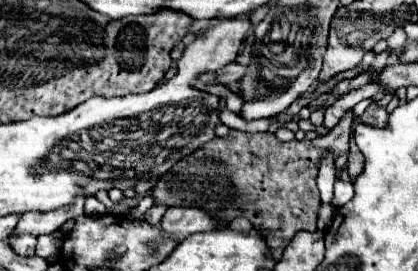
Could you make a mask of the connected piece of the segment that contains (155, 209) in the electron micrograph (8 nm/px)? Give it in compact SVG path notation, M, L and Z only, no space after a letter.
M154 205L152 206L145 214L145 220L149 224L156 225L158 224L167 208L162 205Z

